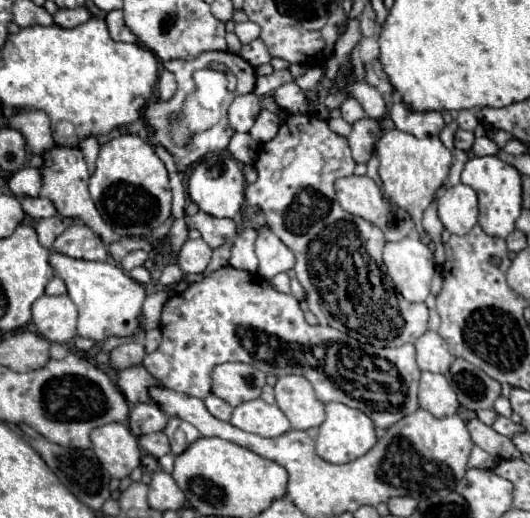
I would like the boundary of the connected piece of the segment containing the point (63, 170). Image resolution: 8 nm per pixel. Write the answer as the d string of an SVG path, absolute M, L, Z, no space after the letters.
M54 147L54 149L46 151L42 157L44 157L44 165L42 165L42 191L40 191L40 197L50 199L54 203L56 211L62 217L70 217L70 219L76 219L76 221L82 221L82 223L90 225L94 229L94 233L98 233L102 237L104 243L120 241L122 235L114 233L104 223L98 209L90 201L90 195L88 195L88 167L84 163L82 151L78 147Z

